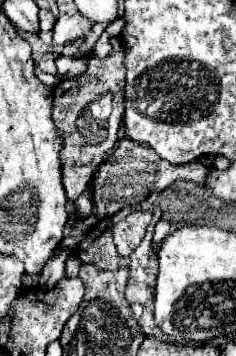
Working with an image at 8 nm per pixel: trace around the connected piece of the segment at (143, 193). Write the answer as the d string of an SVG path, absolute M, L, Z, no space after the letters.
M121 139L117 143L117 147L113 149L113 153L107 157L107 161L101 163L101 167L95 171L95 179L93 179L95 215L99 219L111 217L117 211L121 211L123 207L133 207L133 205L141 203L143 199L147 199L151 193L163 191L177 179L203 183L207 173L209 173L209 167L205 167L199 161L187 163L183 167L171 167L171 163L159 159L159 155L155 155L155 151L151 151L151 147L135 143L131 139Z

